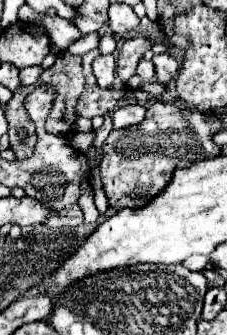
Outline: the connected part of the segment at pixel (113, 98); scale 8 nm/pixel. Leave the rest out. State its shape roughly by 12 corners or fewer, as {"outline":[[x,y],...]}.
{"outline":[[98,50],[82,58],[86,86],[78,98],[78,116],[112,112],[122,98],[116,90],[98,88],[92,62]]}

